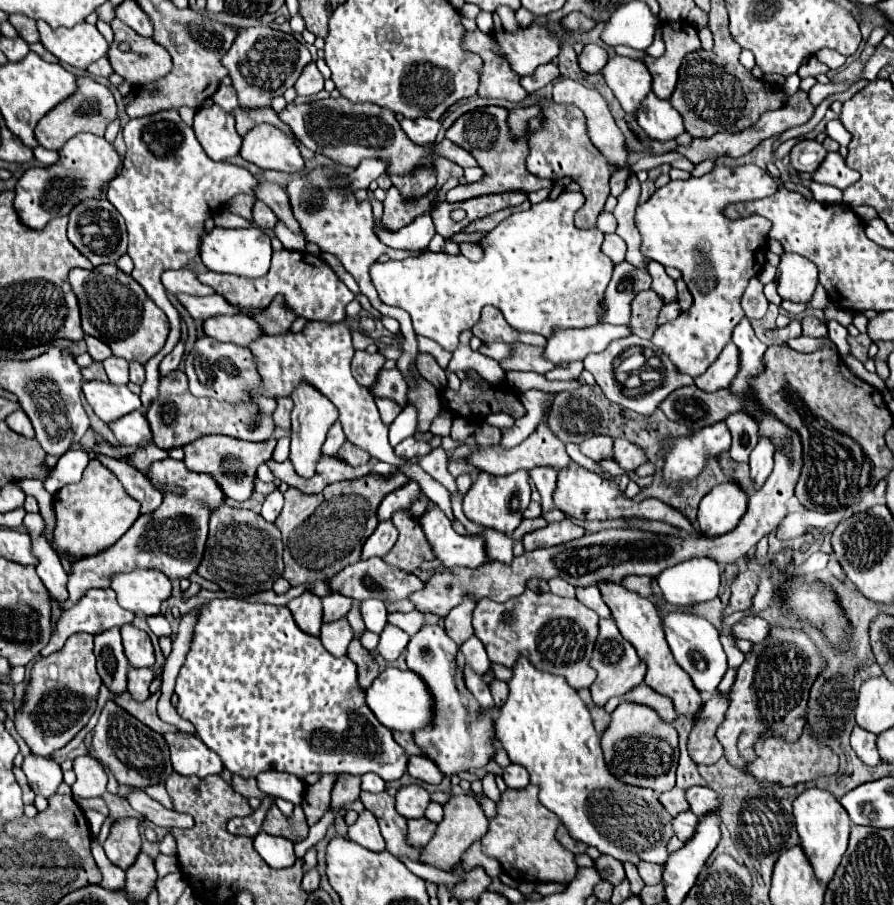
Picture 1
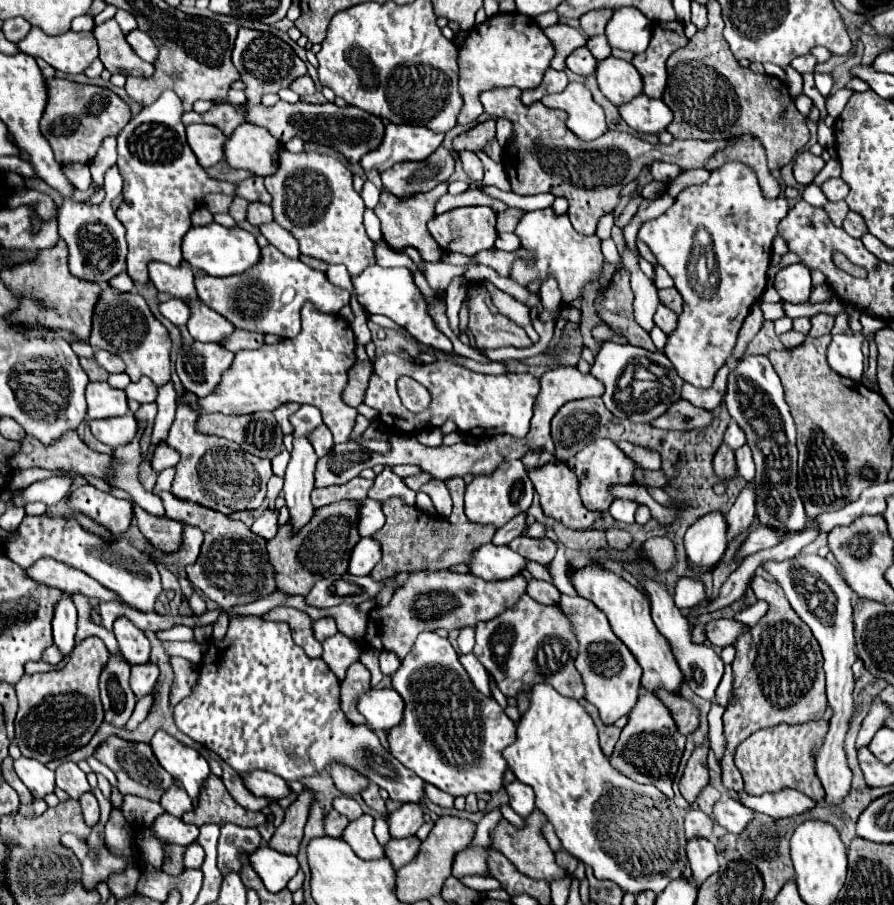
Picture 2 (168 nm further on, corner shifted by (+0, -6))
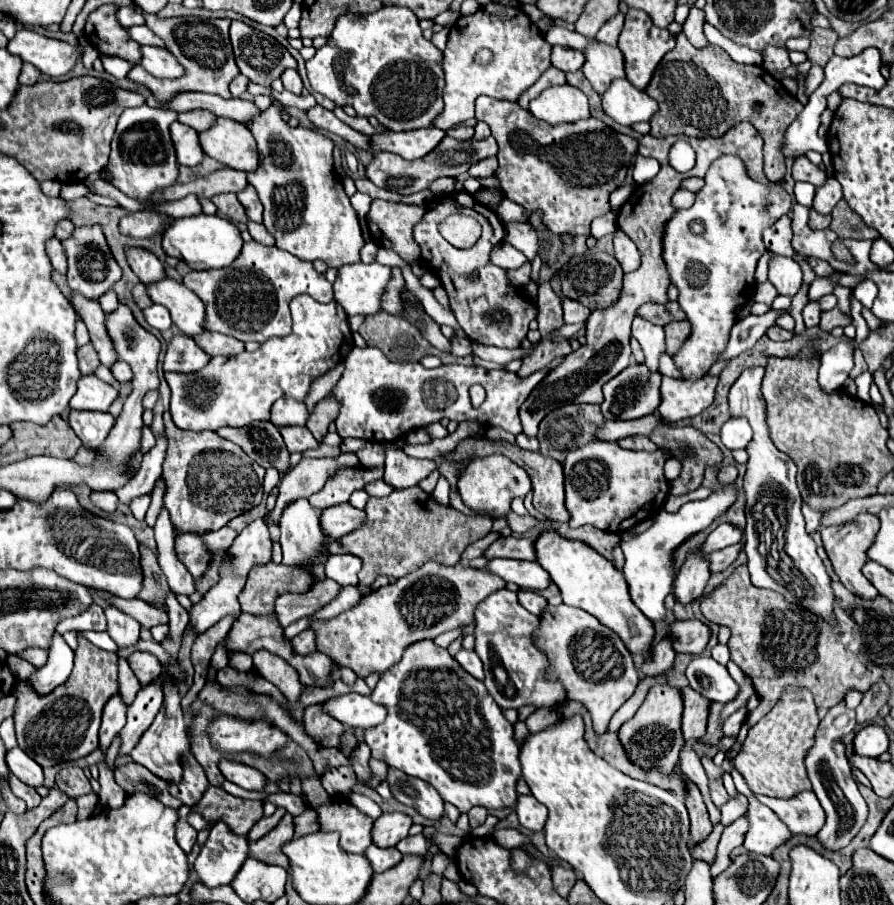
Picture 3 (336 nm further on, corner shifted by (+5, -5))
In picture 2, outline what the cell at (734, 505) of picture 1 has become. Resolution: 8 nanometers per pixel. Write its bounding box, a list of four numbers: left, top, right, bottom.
[685,511,727,569]

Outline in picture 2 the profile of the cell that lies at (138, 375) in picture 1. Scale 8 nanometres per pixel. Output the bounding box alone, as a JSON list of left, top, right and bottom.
[127,377,157,403]

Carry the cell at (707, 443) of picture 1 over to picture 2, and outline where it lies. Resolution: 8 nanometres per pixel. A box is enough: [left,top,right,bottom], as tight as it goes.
[723,421,745,449]

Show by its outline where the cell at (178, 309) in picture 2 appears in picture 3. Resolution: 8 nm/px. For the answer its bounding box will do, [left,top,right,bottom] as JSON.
[142,304,172,332]

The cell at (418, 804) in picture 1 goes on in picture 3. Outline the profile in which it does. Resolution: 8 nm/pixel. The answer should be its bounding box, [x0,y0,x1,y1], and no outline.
[372,812,412,848]

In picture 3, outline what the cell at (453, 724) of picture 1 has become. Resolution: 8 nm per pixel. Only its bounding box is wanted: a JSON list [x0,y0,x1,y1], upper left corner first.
[364,640,522,812]

